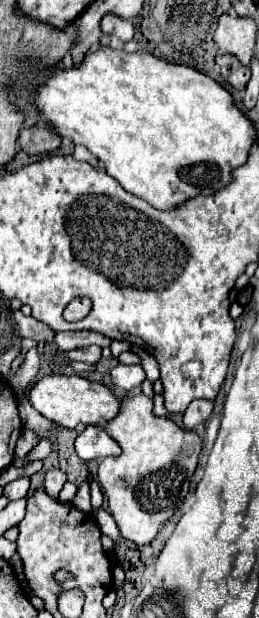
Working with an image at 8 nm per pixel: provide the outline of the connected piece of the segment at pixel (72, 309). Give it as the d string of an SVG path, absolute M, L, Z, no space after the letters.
M78 297L67 305L63 316L66 316L68 322L76 322L85 318L89 314L91 307L91 301L88 298Z

